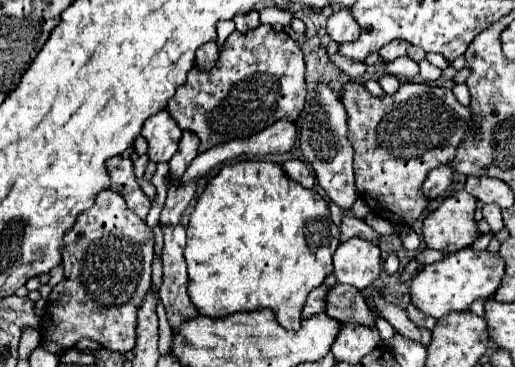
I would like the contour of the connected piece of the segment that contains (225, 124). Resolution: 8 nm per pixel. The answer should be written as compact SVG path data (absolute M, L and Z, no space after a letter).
M260 25L248 33L234 31L220 49L218 65L210 71L198 71L198 67L194 67L188 73L188 81L184 83L184 87L180 87L170 99L168 111L176 119L180 129L190 129L200 137L200 151L206 151L234 137L248 137L252 133L258 133L278 119L298 119L308 95L304 71L304 53L290 35L278 33L270 25Z

